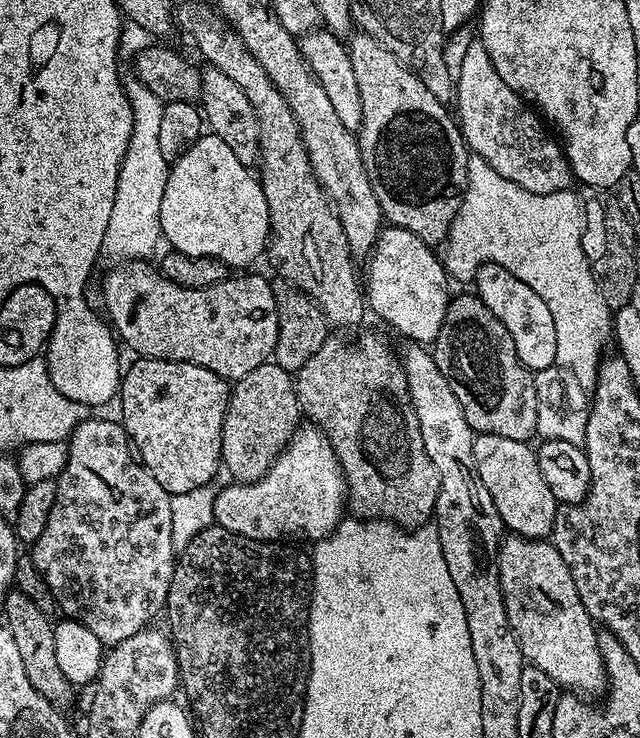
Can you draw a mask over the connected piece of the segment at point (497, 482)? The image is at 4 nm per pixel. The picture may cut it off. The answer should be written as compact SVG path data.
M477 435L472 442L471 463L476 478L484 484L500 515L501 525L509 533L530 540L548 538L552 535L552 523L556 517L558 501L550 494L542 470L538 470L536 453L522 440Z

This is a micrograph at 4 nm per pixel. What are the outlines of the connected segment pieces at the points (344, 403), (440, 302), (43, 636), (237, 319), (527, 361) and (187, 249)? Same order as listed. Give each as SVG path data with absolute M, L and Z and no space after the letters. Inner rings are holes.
M336 334L329 335L326 342L322 342L322 350L317 350L310 357L310 362L302 366L294 374L296 385L296 397L300 403L301 413L308 416L313 425L324 433L331 446L336 461L340 464L340 473L344 475L344 487L346 489L346 508L353 517L361 520L379 520L385 524L391 524L401 530L411 530L427 525L433 519L436 510L436 499L440 493L440 479L422 446L422 434L418 426L418 418L412 409L412 399L408 393L408 383L404 374L404 368L400 365L400 359L395 351L391 352L376 336L360 336L357 340L339 340Z
M389 225L381 229L380 236L367 261L369 262L368 276L364 278L364 292L371 313L373 310L394 329L406 336L405 339L413 343L435 343L448 309L450 291L448 292L446 284L449 284L450 280L443 261L437 255L435 257L433 252L435 251L431 245L425 243L420 236L411 234L405 228Z
M9 591L6 602L2 606L2 612L4 612L3 623L14 634L14 646L18 646L22 666L26 666L26 678L30 678L30 686L34 686L34 690L38 690L38 694L42 694L42 698L46 698L46 702L50 702L58 709L67 710L72 704L74 688L65 680L56 661L56 629L53 621L48 621L47 614L26 593L16 591Z
M148 260L120 262L109 268L112 269L104 276L107 319L115 335L123 343L125 340L136 351L137 357L197 364L218 374L225 382L241 380L250 374L250 370L273 359L278 342L278 306L274 302L269 277L236 274L205 288L184 288L173 280L167 280L159 267Z
M481 264L474 277L475 284L475 295L492 311L494 318L498 318L498 322L502 322L506 330L510 330L510 338L514 338L514 350L522 366L526 366L533 374L546 370L546 366L554 362L554 354L562 348L560 336L556 333L558 321L550 314L553 305L544 301L545 297L541 293L526 286L526 282L514 278L510 270L497 264Z
M211 134L201 135L200 141L186 154L182 154L171 165L166 182L166 194L162 194L162 210L160 211L160 231L163 239L168 240L175 251L183 256L209 256L221 260L232 270L244 270L260 255L265 255L270 244L268 211L266 198L260 189L260 181L250 173L249 165L238 162L234 158L230 146L222 142L222 138Z

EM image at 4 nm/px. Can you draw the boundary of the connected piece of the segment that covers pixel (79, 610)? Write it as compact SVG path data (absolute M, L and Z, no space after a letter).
M86 418L79 426L73 430L72 435L68 437L66 445L68 448L68 460L60 475L55 478L56 481L56 505L54 510L50 510L50 522L46 530L42 530L42 538L38 538L36 543L31 545L32 564L40 571L40 576L44 579L46 587L52 591L52 596L56 599L58 607L64 611L63 615L70 620L76 620L79 624L85 624L100 640L101 644L111 646L126 642L134 634L145 631L148 624L156 615L165 611L168 603L168 591L172 581L172 571L176 568L178 551L172 544L171 540L171 496L154 478L144 469L144 465L134 455L134 449L128 439L128 433L125 432L123 423L112 420L92 420Z

